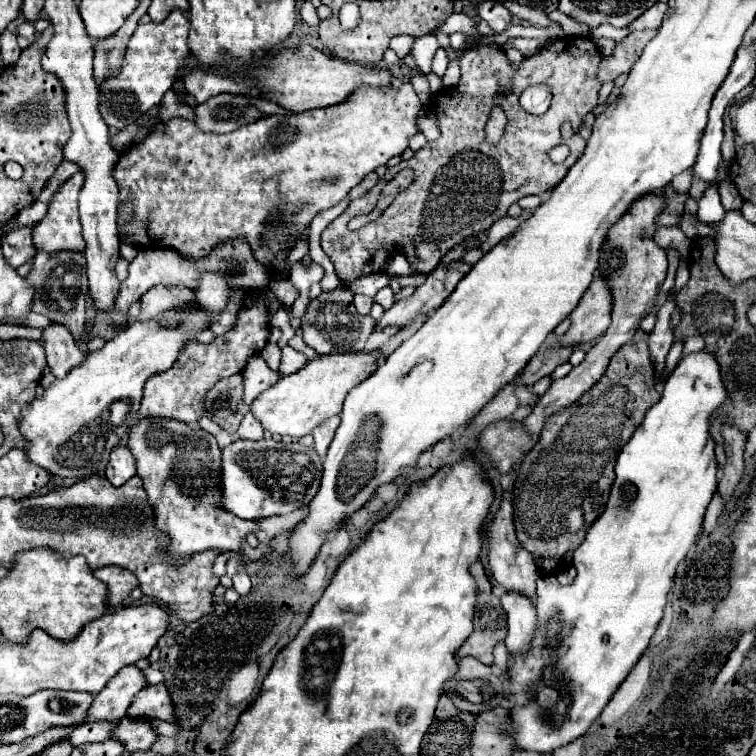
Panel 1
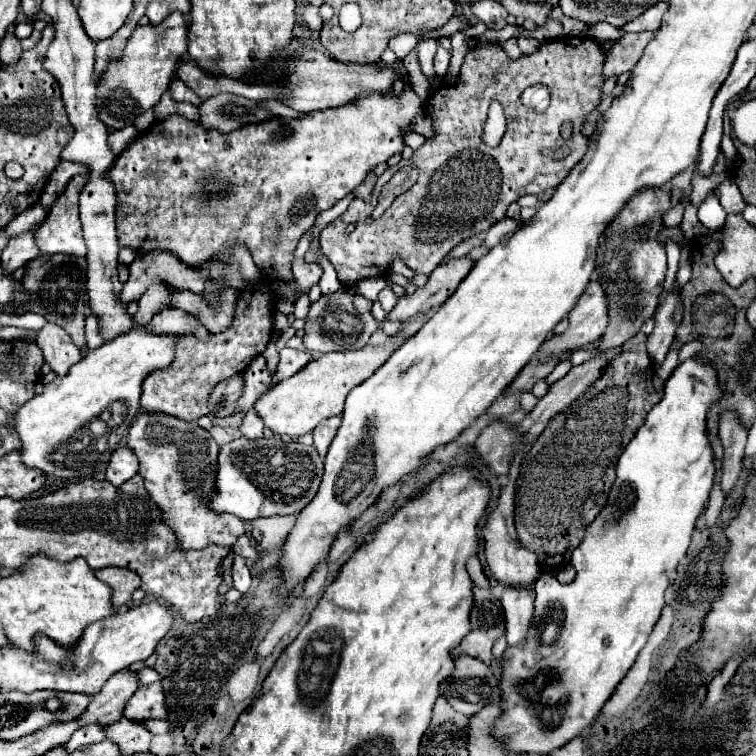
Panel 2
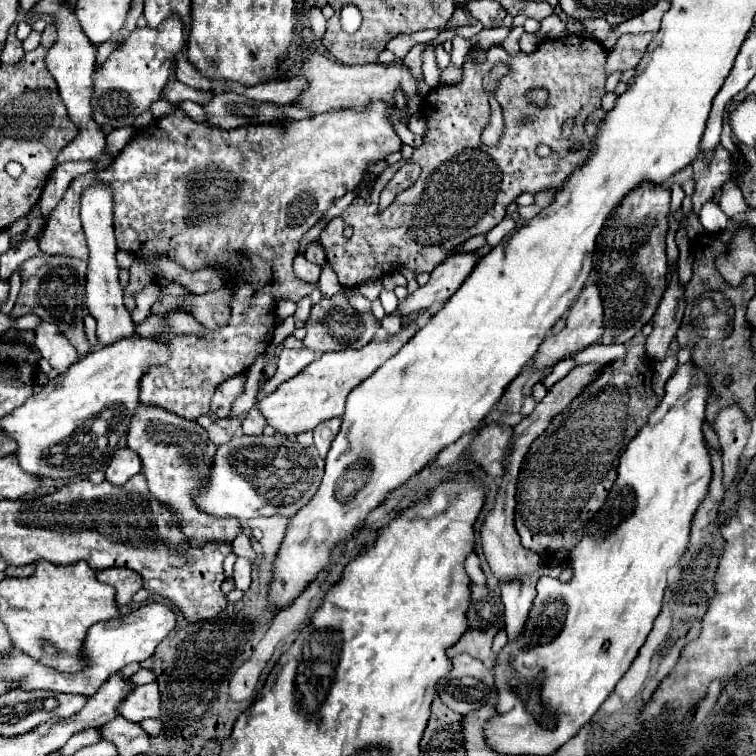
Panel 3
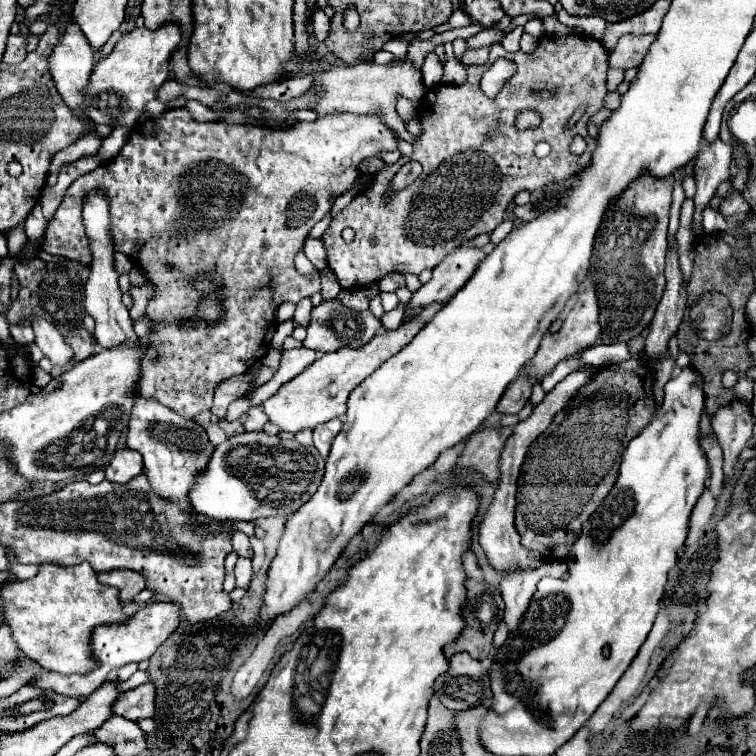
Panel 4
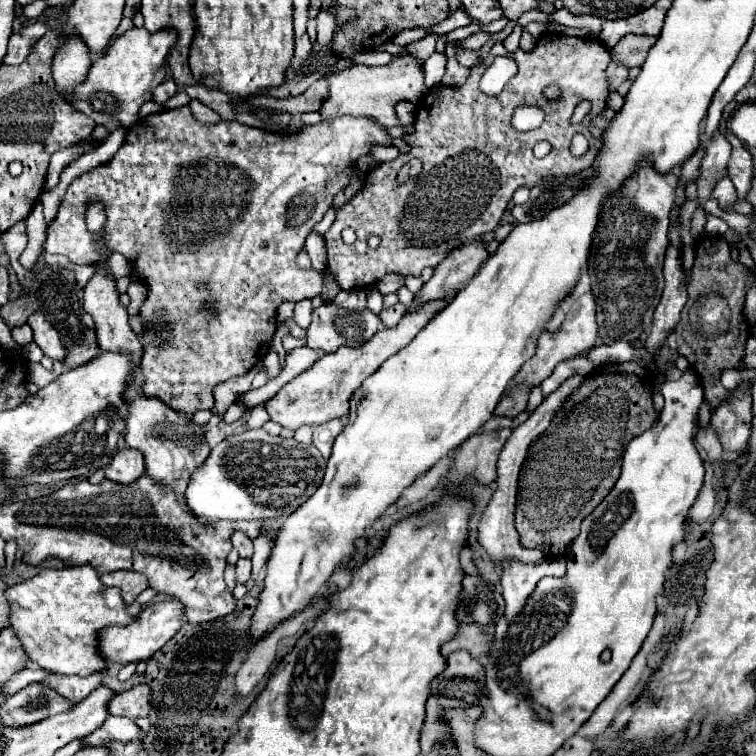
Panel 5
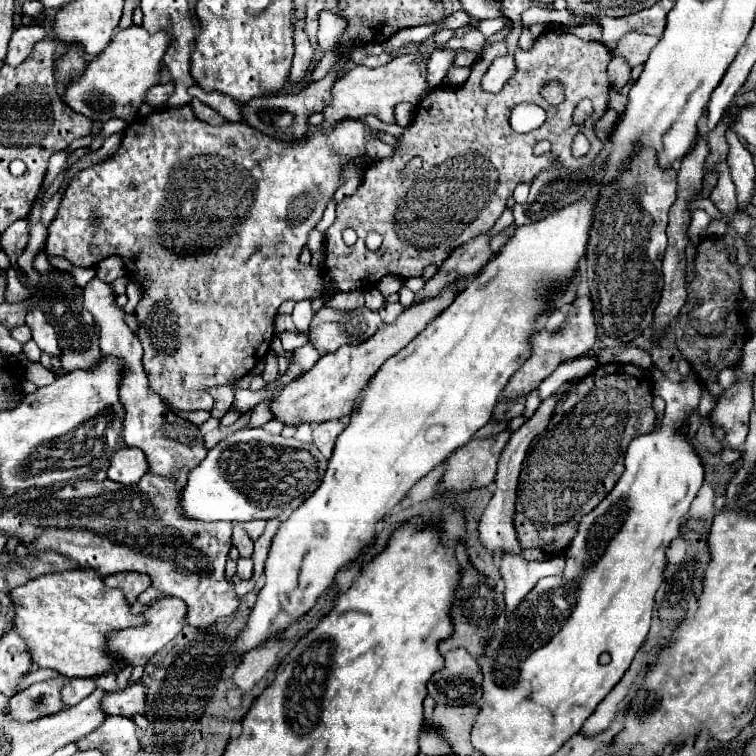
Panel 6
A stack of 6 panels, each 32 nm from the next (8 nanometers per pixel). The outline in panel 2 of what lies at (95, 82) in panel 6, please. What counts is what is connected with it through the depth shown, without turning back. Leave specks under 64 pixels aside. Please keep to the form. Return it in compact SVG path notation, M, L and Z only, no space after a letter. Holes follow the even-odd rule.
M172 12L158 26L136 26L126 42L118 60L112 60L108 68L96 80L96 110L100 122L120 130L136 120L136 116L150 110L160 96L168 90L170 78L178 68L186 52L186 20L180 12Z

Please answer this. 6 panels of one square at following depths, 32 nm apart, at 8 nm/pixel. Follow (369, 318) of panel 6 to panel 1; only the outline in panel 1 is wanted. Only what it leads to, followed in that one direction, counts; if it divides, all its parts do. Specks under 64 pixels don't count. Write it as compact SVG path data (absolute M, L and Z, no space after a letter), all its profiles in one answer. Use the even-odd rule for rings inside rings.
M338 286L334 292L322 292L310 302L306 316L302 318L302 338L318 354L330 352L358 352L364 348L368 336L376 330L376 320L372 316L360 316L352 304L352 292L346 286Z

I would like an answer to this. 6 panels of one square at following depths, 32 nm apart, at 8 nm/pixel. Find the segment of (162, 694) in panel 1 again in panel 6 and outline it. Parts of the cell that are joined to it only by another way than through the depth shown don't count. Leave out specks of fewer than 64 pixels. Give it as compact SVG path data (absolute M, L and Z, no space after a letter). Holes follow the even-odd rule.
M130 684L124 690L108 692L102 698L102 710L106 716L120 714L120 716L132 716L136 712L146 712L146 688L142 684Z

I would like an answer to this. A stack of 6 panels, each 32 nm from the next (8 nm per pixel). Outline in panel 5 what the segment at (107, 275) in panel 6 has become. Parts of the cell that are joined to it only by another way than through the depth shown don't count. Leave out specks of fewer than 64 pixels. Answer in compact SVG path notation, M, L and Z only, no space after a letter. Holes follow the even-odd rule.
M112 254L110 258L108 258L108 262L110 262L110 272L112 272L112 276L114 278L120 278L120 276L130 276L130 268L128 268L128 260L124 260L124 256L120 256L120 254Z

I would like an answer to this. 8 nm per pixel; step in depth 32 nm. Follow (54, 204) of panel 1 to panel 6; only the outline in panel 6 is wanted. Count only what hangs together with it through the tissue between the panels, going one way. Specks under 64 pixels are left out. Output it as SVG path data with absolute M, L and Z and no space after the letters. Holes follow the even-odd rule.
M184 104L178 108L154 110L152 114L142 116L140 124L136 118L134 124L130 122L124 128L122 142L110 158L80 170L72 178L66 194L62 196L58 214L48 228L46 254L66 258L70 264L82 266L82 268L98 266L98 262L108 258L108 256L120 256L124 260L126 276L142 288L142 298L140 298L140 304L136 306L134 314L136 314L138 324L140 324L136 336L144 348L142 364L144 364L144 370L148 374L150 388L154 392L158 392L164 400L168 400L176 412L212 410L214 398L210 396L208 390L214 386L234 384L236 380L246 376L268 354L272 338L274 338L274 318L276 318L278 306L284 300L314 300L314 298L322 296L320 270L310 266L310 264L300 264L298 258L300 258L300 252L308 240L310 230L322 220L326 204L330 202L330 198L334 196L336 188L342 182L340 180L340 166L352 158L366 154L366 150L364 150L366 130L372 130L372 128L364 122L344 120L344 122L336 122L332 132L322 132L318 126L312 126L304 140L300 140L296 144L284 144L284 142L272 140L270 136L264 136L262 132L256 132L254 128L250 128L246 124L236 124L236 122L228 122L222 126L204 124L194 116L190 104ZM92 218L100 218L100 224L98 226L92 224ZM160 240L164 240L164 248L160 248Z

